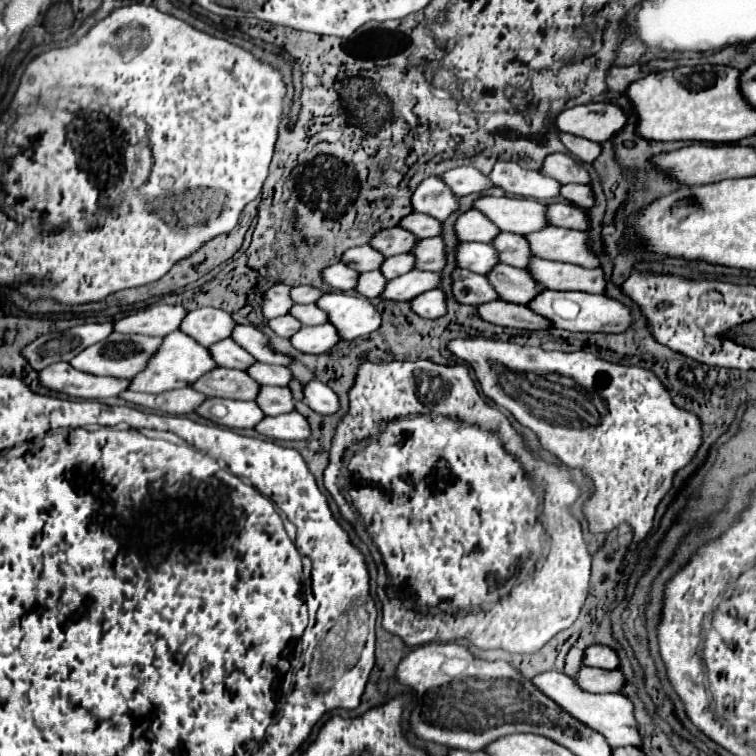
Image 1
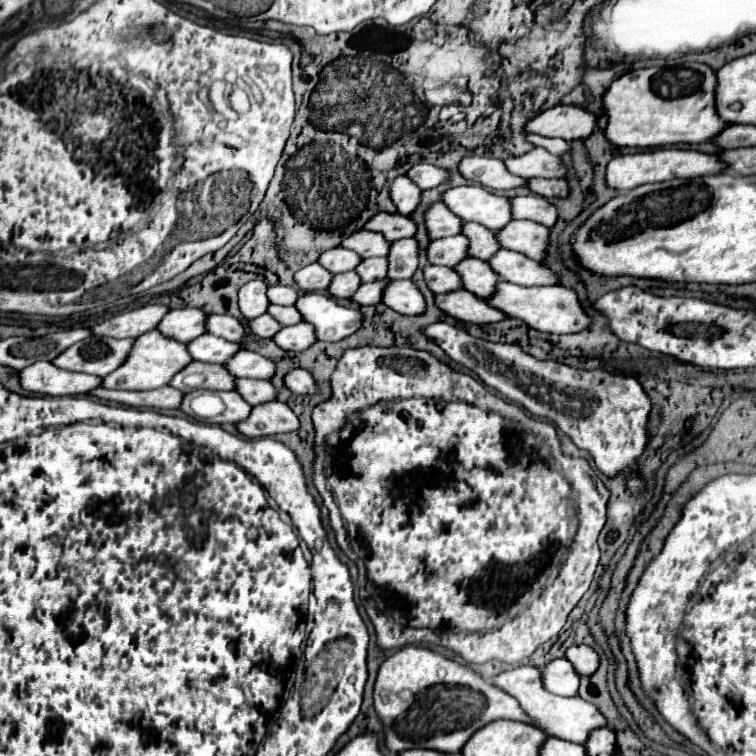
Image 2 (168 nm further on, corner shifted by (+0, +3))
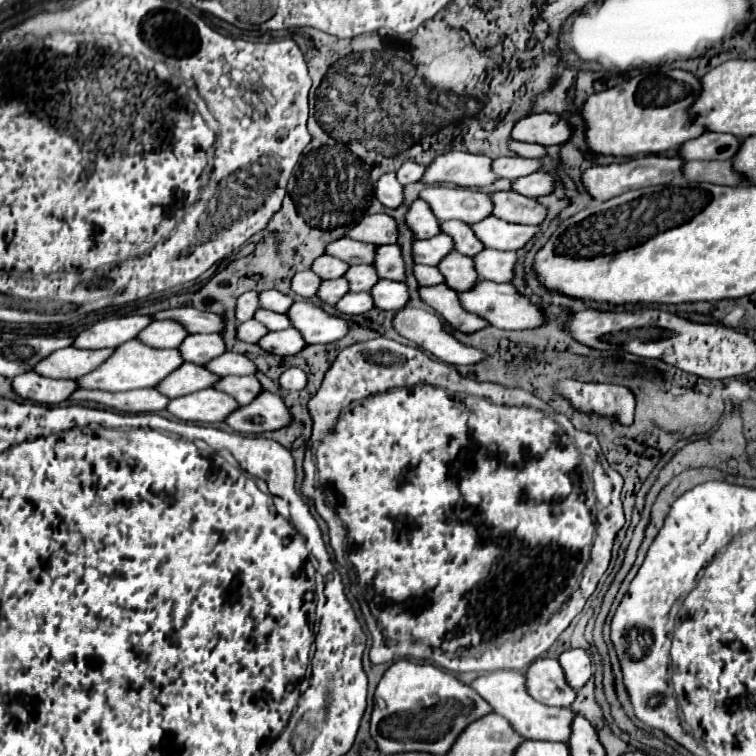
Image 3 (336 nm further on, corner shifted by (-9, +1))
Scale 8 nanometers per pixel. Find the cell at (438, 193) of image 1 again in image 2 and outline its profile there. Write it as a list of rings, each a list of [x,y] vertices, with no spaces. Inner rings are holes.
[[[397,176],[389,186],[389,198],[395,204],[397,212],[409,216],[419,204],[421,190],[415,188],[415,184],[411,184],[411,180],[407,180],[407,176]]]

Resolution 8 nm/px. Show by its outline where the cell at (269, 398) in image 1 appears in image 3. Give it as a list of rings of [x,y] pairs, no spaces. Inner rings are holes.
[[[224,376],[214,388],[234,396],[240,404],[248,404],[252,398],[256,398],[256,394],[260,394],[262,384],[256,376]]]

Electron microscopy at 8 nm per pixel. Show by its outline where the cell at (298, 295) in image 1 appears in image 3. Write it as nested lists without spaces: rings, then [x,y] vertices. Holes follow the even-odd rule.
[[[266,290],[260,292],[260,306],[274,310],[274,312],[288,312],[288,306],[292,306],[294,298],[290,298],[288,294],[282,294],[278,290]]]

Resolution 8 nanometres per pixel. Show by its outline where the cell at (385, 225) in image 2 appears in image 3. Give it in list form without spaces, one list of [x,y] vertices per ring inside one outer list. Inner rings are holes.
[[[366,214],[360,224],[356,224],[350,232],[350,238],[360,242],[372,242],[376,246],[396,244],[398,242],[398,222],[388,214]]]

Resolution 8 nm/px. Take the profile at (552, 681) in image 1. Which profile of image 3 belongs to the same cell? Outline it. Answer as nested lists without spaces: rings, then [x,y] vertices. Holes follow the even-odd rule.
[[[502,670],[502,672],[492,672],[488,676],[476,678],[472,684],[476,692],[494,708],[496,714],[504,716],[524,738],[530,740],[558,740],[558,742],[568,742],[572,736],[572,718],[578,714],[572,708],[552,708],[536,702],[524,686],[524,672],[518,670]]]

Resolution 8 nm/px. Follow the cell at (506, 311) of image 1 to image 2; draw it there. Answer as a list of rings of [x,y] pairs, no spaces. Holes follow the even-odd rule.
[[[465,290],[435,294],[435,306],[443,314],[465,324],[493,324],[505,318],[503,314],[495,312],[495,308],[487,308],[481,298],[471,296]]]

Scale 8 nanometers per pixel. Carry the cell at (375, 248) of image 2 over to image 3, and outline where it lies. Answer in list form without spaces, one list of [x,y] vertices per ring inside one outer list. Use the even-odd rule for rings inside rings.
[[[340,238],[328,244],[326,254],[332,254],[348,264],[372,264],[372,258],[376,256],[376,246],[366,242],[356,242],[352,238]]]

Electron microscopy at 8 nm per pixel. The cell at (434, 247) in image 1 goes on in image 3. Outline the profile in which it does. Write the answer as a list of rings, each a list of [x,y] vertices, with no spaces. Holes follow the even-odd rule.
[[[388,244],[388,246],[378,246],[376,250],[376,260],[374,266],[380,274],[380,278],[388,280],[406,280],[406,268],[404,268],[404,258],[402,250],[398,244]]]

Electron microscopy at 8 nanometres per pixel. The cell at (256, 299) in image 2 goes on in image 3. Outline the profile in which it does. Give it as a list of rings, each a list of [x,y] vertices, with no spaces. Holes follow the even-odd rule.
[[[244,292],[244,294],[238,298],[238,306],[236,306],[236,318],[238,318],[238,322],[250,320],[252,314],[256,314],[258,308],[260,308],[258,292]]]

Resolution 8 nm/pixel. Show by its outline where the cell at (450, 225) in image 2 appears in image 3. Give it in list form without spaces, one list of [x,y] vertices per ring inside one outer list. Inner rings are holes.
[[[422,198],[416,200],[410,206],[410,210],[406,214],[406,220],[408,220],[408,226],[412,228],[414,236],[420,238],[420,240],[422,238],[432,238],[432,236],[436,236],[436,234],[442,232],[440,230],[440,220],[432,214],[428,202],[424,202]]]

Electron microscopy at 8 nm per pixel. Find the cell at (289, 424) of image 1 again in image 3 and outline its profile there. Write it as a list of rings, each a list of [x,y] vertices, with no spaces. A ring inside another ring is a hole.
[[[262,392],[252,404],[240,406],[226,418],[228,426],[240,434],[264,434],[292,424],[292,414],[280,394]]]

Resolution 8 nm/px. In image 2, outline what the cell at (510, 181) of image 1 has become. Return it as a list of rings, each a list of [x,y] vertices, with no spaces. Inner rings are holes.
[[[465,156],[459,166],[459,174],[467,180],[475,180],[491,190],[509,190],[517,186],[525,186],[527,180],[519,180],[519,176],[511,176],[503,162],[487,156]]]

